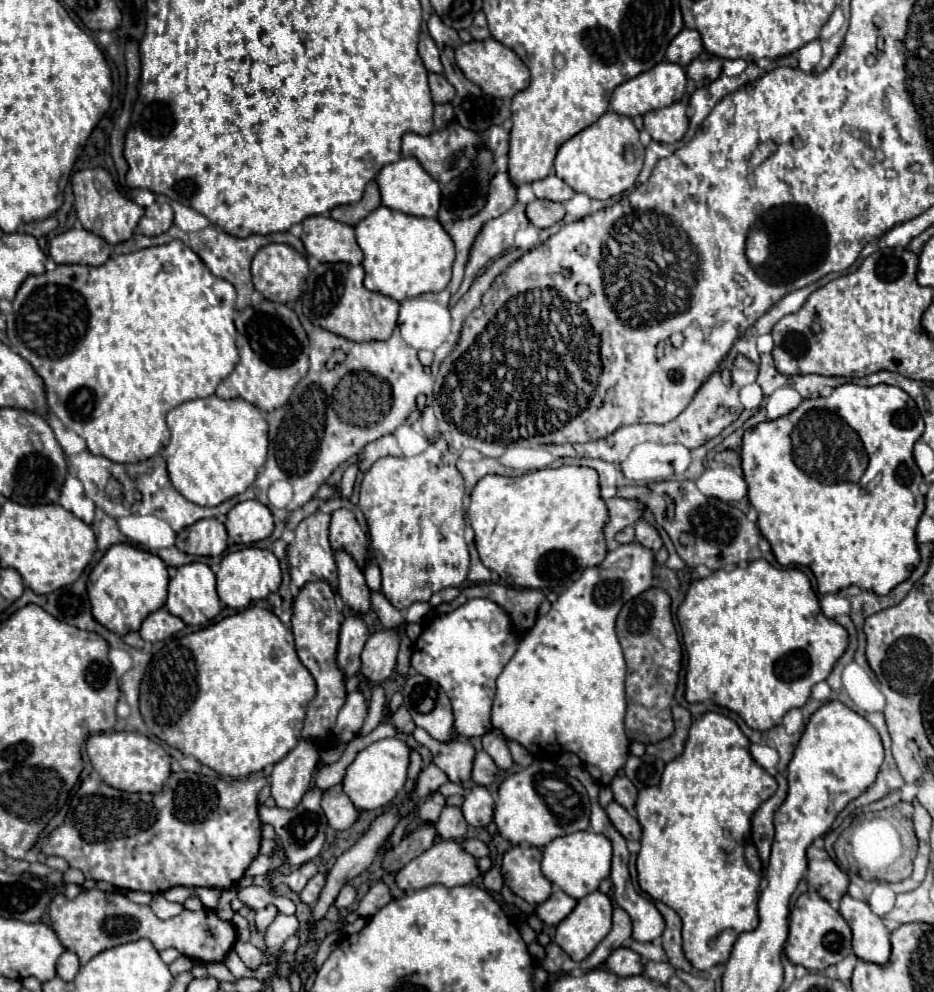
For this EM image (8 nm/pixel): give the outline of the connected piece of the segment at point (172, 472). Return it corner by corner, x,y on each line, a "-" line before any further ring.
216,395
204,399
192,399
168,413
168,429
172,433
170,445
166,447
166,461
168,461
168,475
172,485
192,503
202,507
216,507
222,501
244,493
258,475
258,467
266,461
268,449
268,423
264,413
236,397
236,399
220,399

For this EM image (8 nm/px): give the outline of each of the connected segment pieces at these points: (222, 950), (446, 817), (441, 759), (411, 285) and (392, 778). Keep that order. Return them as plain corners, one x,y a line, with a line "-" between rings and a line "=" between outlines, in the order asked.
90,889
80,893
74,901
68,901
64,895
56,895
50,903
50,919
62,945
68,951
74,951
82,965
104,949
138,939
150,939
158,951
174,947
192,961
222,963
238,939
234,923
220,919
214,909
182,909
180,915
162,921
152,913
148,905
136,905
128,901
128,897
120,891
104,893
100,889
=
444,807
440,819
434,823
434,827
436,827
438,837
454,839
454,841
460,841
468,829
460,807
=
414,729
414,739
418,739
422,745
426,745
432,753
432,763
436,763
446,777
452,783
464,783
470,779
472,771
472,759
474,759
474,747
468,741
448,741
440,743
432,739
424,729
=
380,205
356,225
356,241
364,251
364,287
370,291
404,301
428,291
442,291
450,281
454,245
434,217
414,217
=
400,737
376,741
356,755
356,759
346,767
342,787
358,811
384,807
402,791
406,781
408,755
410,755
410,747

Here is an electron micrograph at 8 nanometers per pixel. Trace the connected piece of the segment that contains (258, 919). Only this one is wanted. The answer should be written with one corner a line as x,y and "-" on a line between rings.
268,905
266,909
260,909
256,911
256,917
254,917
254,925
256,925
256,931
266,931
266,927
272,923
274,915
278,913
278,909
274,905

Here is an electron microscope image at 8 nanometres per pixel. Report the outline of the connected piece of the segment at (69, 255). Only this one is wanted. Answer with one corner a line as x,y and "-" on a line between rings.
74,227
54,237
48,253
56,263
102,265
110,257
110,245
102,237

